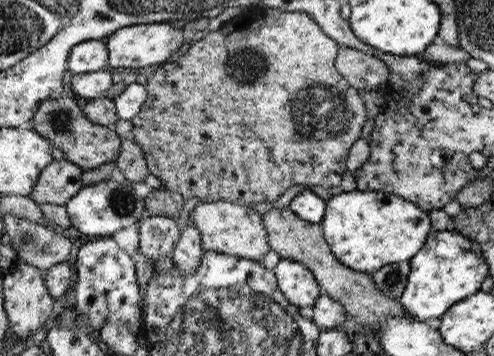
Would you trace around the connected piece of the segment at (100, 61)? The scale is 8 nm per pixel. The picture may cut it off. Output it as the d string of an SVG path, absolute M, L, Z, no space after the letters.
M104 40L80 43L69 54L67 69L74 75L97 72L108 66L110 52Z

